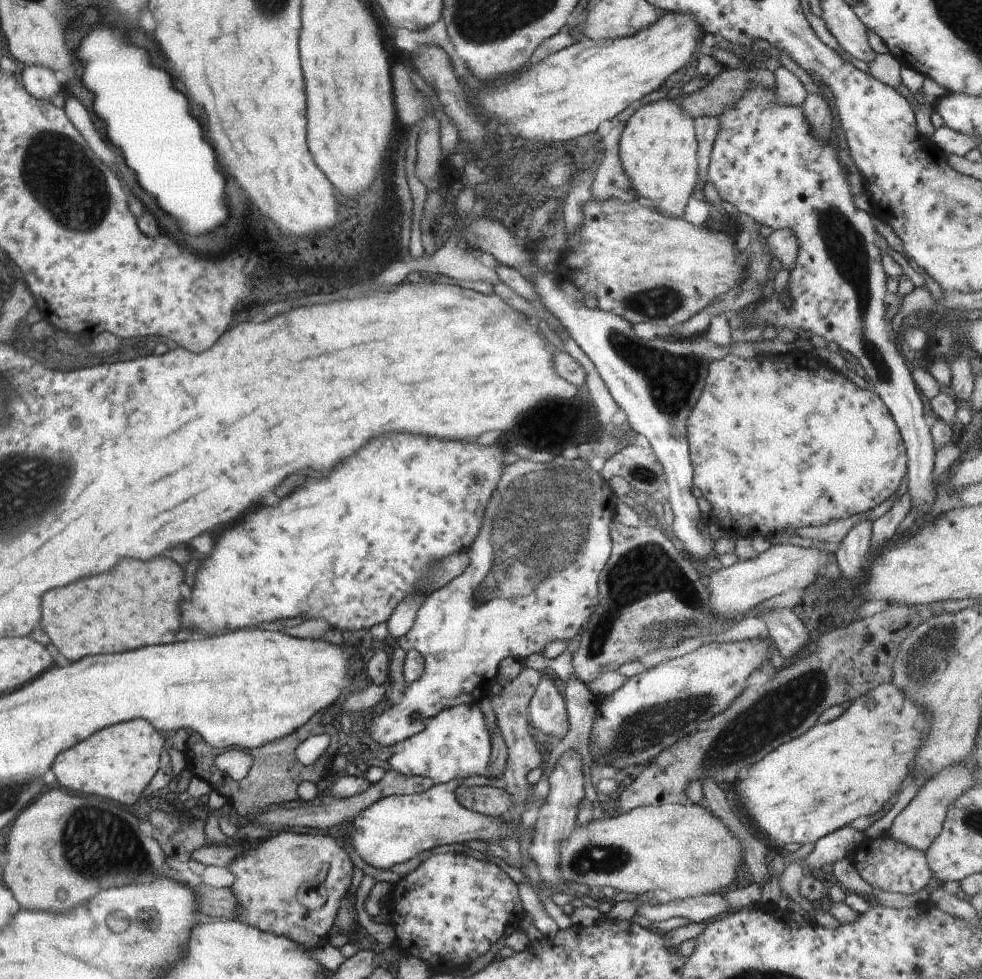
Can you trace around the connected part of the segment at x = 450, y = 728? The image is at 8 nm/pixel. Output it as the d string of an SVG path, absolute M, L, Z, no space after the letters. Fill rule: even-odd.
M463 704L444 709L427 720L425 727L402 741L402 752L390 758L389 766L406 776L428 777L436 783L447 783L473 775L494 778L489 774L491 736L478 704Z

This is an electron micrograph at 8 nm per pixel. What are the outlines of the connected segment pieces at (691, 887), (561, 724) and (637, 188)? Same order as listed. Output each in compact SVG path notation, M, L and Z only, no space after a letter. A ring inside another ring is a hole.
M668 803L656 805L655 807L638 807L627 813L621 812L620 816L614 817L607 813L605 818L596 821L592 820L592 822L586 827L578 828L576 826L576 828L571 832L571 835L561 843L558 870L561 874L561 879L564 879L566 882L584 885L595 892L600 892L604 887L612 887L614 892L626 891L637 895L640 893L646 894L646 892L652 892L652 894L655 894L656 900L658 900L661 905L672 901L699 897L705 894L712 895L714 893L720 893L720 890L728 888L728 886L736 880L735 869L740 866L742 858L744 858L744 856L741 842L735 838L733 832L711 811L710 808L707 806L704 808L704 806L694 803L688 803L686 805Z
M542 671L542 678L529 702L530 724L552 735L553 741L561 741L569 731L569 714L555 683L543 675Z
M660 99L645 105L635 110L635 113L628 119L619 138L619 157L628 178L632 183L632 190L642 197L642 201L647 203L663 215L671 217L681 217L685 211L686 203L692 196L694 188L697 186L697 138L695 137L695 119L690 116L678 103L669 99Z

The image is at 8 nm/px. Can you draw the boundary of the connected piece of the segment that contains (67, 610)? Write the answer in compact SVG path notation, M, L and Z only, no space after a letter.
M156 556L148 562L138 560L122 560L112 568L112 572L104 572L100 576L88 576L88 580L80 580L80 584L68 584L64 588L56 588L44 596L44 624L48 628L48 636L52 644L60 650L64 658L76 662L88 654L96 652L124 652L136 650L150 644L170 644L174 642L174 634L180 628L180 582L184 578L182 568L168 558Z

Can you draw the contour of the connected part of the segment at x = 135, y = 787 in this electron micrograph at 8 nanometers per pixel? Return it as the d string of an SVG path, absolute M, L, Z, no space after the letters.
M130 719L103 728L82 742L63 751L52 767L57 786L82 795L103 796L120 804L134 804L157 773L161 752L167 744L144 719Z

